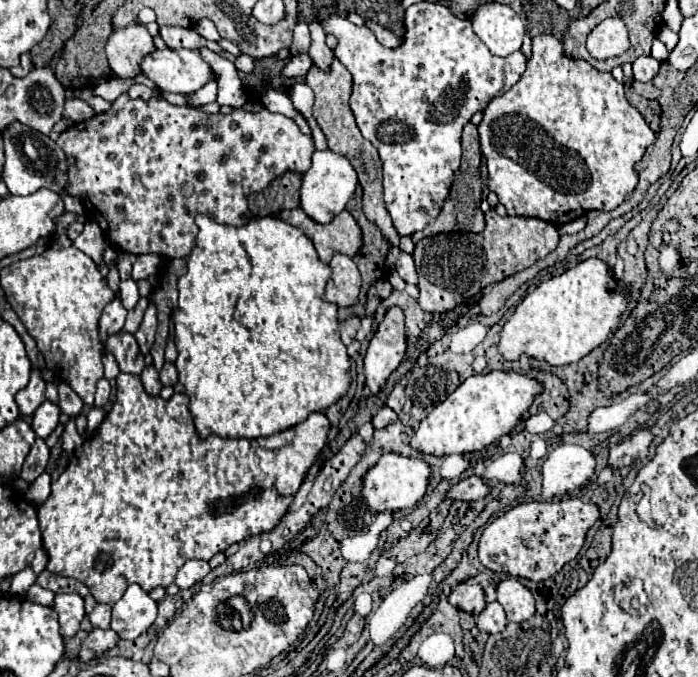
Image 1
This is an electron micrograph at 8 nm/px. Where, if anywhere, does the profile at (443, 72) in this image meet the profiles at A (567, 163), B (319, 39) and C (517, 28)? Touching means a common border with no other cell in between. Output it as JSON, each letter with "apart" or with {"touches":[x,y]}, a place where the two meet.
{"A":{"touches":[506,89]},"B":{"touches":[323,28]},"C":{"touches":[487,46]}}

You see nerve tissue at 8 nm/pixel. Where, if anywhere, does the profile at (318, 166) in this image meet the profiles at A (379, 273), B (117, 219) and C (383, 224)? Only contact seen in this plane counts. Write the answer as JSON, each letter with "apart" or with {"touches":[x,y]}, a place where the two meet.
{"A":{"touches":[348,200]},"B":{"touches":[310,163]},"C":{"touches":[347,160]}}

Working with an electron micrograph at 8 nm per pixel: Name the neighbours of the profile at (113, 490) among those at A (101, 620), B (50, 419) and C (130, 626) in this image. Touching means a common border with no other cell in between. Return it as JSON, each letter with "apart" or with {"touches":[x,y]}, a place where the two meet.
{"A":{"touches":[105,604]},"B":"apart","C":{"touches":[127,587]}}

